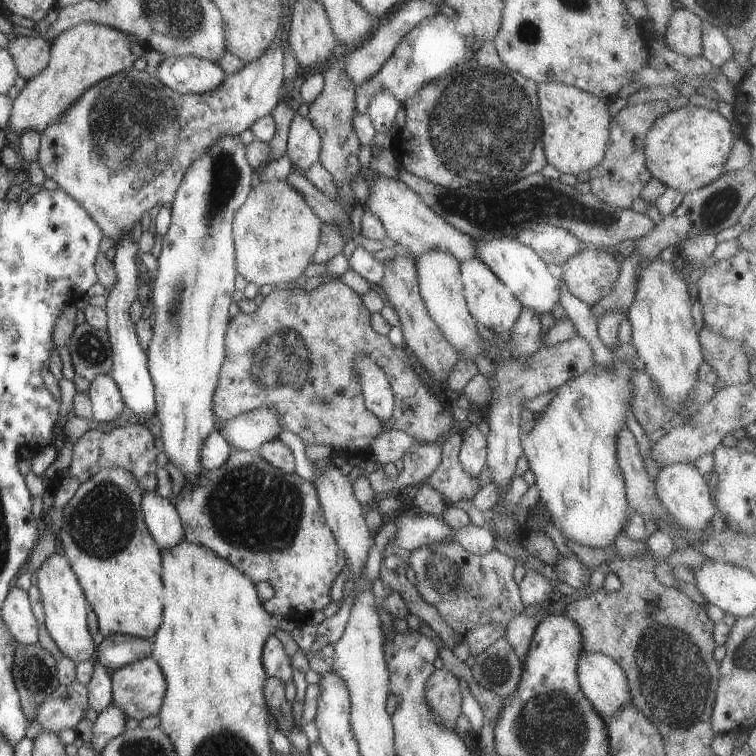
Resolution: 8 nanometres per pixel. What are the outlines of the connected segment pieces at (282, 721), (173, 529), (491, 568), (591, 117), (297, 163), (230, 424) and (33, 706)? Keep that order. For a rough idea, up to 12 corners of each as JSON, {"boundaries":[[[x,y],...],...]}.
{"boundaries":[[[265,681],[269,714],[284,735],[293,728],[293,704],[285,694],[286,682]],[[144,492],[146,529],[161,554],[185,533],[169,498]],[[411,552],[420,597],[481,654],[526,606],[515,560]],[[538,83],[547,164],[579,175],[602,162],[609,102]],[[296,113],[286,152],[295,170],[319,161],[319,132]],[[266,408],[216,430],[232,447],[254,453],[281,433]],[[18,644],[11,670],[30,724],[59,686],[55,659]]]}

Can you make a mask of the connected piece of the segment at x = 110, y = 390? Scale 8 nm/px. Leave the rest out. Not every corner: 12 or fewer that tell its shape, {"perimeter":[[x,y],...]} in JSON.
{"perimeter":[[109,375],[89,388],[92,422],[114,423],[126,408]]}

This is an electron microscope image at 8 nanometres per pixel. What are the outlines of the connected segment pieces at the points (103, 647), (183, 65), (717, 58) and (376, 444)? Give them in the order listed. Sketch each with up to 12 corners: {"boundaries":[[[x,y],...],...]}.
{"boundaries":[[[119,633],[95,648],[105,668],[149,657],[153,644]],[[183,55],[163,59],[157,78],[175,92],[222,85],[217,63]],[[702,21],[704,56],[714,67],[733,58],[720,28]],[[399,429],[373,441],[369,460],[402,461],[418,442]]]}

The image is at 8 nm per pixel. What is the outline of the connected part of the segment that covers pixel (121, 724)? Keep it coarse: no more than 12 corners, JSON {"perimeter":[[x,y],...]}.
{"perimeter":[[113,706],[93,723],[91,743],[101,754],[112,739],[125,731],[122,710]]}

